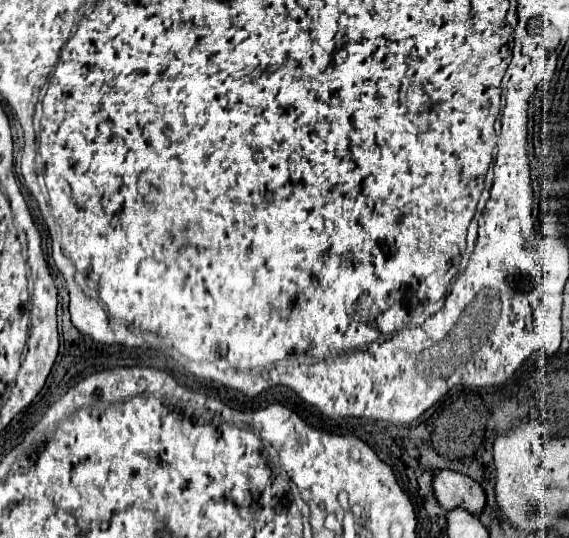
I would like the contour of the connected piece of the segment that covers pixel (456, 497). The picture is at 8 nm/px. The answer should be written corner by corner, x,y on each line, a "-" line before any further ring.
452,470
434,472
434,494
444,510
464,508
470,514
480,516
486,506
486,494
482,486
470,476

